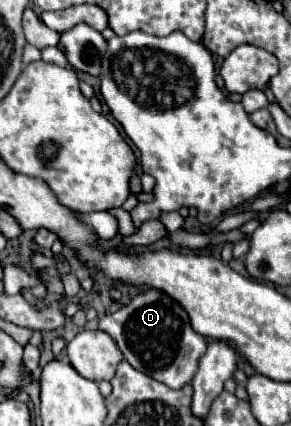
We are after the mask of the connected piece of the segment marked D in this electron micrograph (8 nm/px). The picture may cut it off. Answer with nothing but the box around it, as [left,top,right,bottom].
[99,289,207,389]

